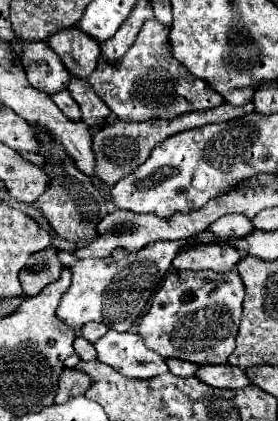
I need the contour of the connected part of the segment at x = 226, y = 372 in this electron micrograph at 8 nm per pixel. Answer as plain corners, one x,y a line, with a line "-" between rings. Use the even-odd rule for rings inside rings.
200,365
196,377
220,389
240,389
250,385
246,373
234,365

